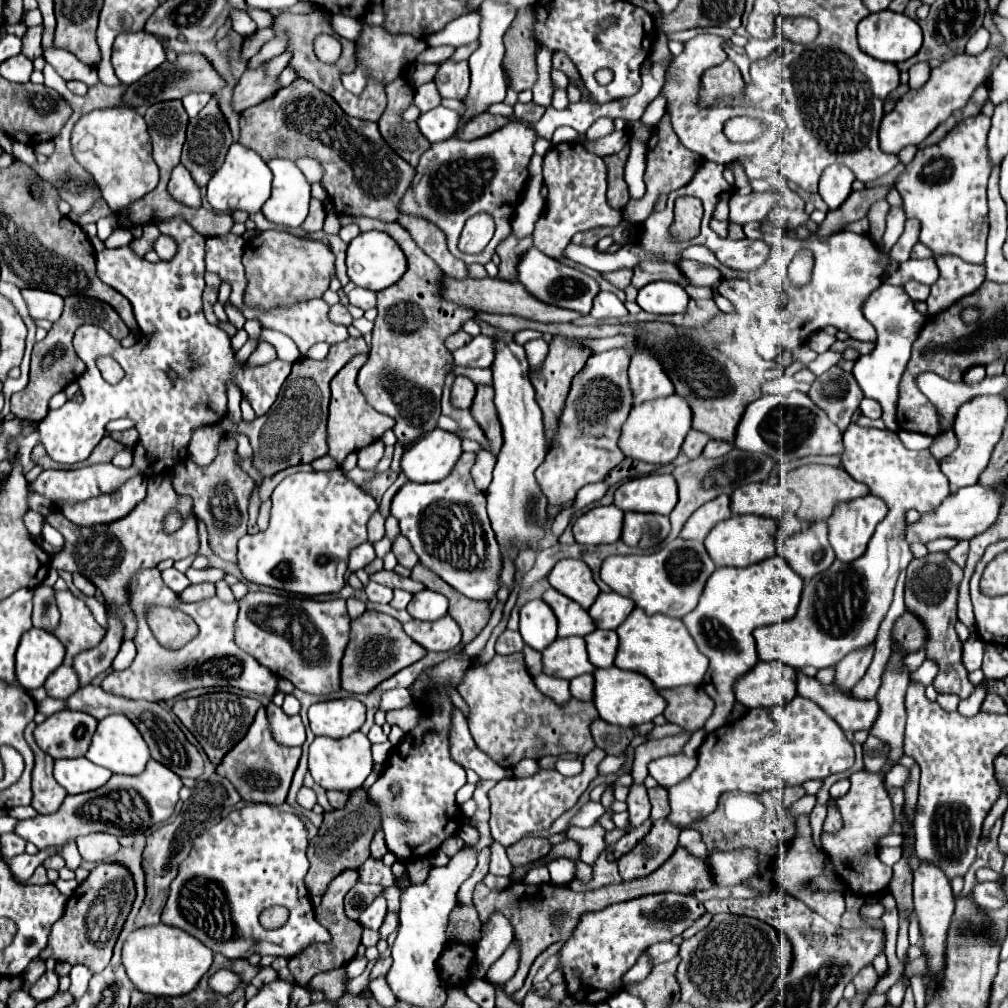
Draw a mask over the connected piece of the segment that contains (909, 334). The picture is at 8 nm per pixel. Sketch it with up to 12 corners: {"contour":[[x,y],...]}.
{"contour":[[882,282],[862,306],[878,330],[852,374],[896,432],[898,384],[926,316]]}

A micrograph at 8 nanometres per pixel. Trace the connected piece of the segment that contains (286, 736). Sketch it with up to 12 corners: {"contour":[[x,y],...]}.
{"contour":[[268,704],[270,728],[282,746],[302,746],[302,718]]}

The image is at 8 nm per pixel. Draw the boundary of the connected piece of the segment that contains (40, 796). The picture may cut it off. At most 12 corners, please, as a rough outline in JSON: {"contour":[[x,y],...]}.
{"contour":[[36,722],[26,726],[34,750],[32,806],[38,814],[60,808],[66,790],[52,776],[54,758],[34,740]]}

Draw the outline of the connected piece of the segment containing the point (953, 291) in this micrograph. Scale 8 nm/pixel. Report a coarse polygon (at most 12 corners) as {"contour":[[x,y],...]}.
{"contour":[[940,254],[940,278],[926,300],[930,316],[976,292],[984,266]]}

